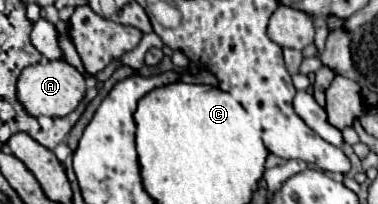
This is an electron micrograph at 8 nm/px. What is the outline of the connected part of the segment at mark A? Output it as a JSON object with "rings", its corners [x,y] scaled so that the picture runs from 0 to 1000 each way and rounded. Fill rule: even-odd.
{"rings":[[[116,294],[116,304],[85,314],[63,333],[48,392],[48,490],[85,569],[111,569],[111,559],[132,578],[180,569],[185,549],[201,539],[201,520],[217,500],[222,471],[228,471],[222,373],[169,294],[143,294],[143,304]]]}

